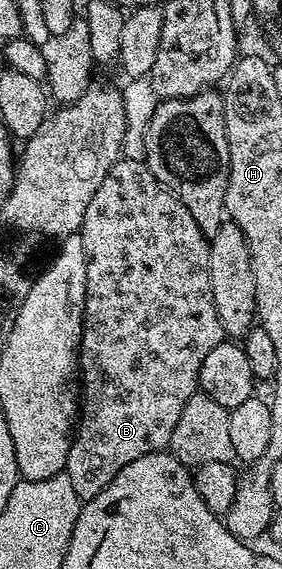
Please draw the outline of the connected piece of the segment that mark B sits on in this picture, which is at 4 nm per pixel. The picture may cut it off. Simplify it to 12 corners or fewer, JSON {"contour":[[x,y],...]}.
{"contour":[[121,157],[78,234],[81,501],[225,342],[209,236]]}

